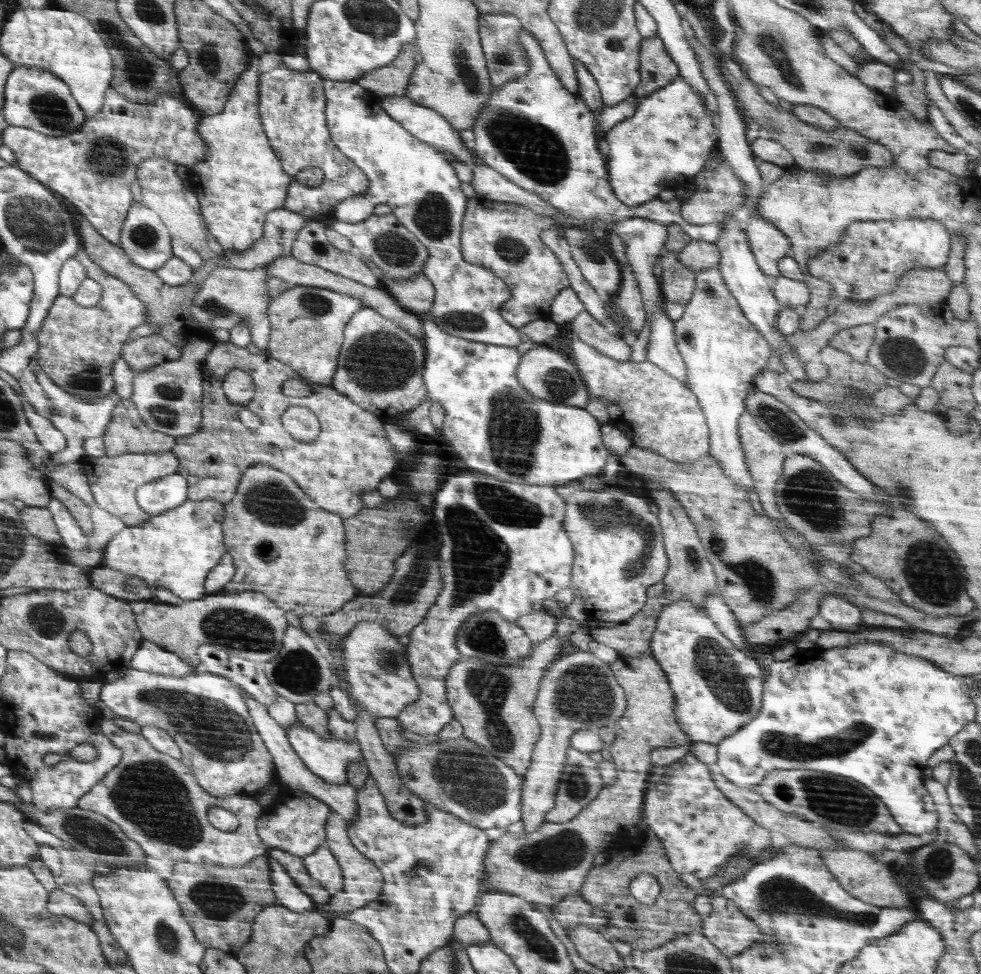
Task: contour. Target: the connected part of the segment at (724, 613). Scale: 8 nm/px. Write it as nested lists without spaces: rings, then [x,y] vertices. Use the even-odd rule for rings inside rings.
[[[719,593],[709,594],[705,598],[705,611],[716,623],[721,633],[730,639],[738,650],[745,650],[744,646],[746,646],[747,640],[744,638],[742,629],[740,629],[740,622],[726,606]]]

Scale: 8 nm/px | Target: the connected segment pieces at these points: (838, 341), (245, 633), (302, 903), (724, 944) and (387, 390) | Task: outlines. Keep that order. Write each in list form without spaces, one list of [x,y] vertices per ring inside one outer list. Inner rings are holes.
[[[874,323],[861,324],[854,328],[841,330],[827,344],[852,355],[854,360],[864,363],[867,360],[866,354],[869,354],[868,348],[873,346],[873,342],[875,341],[875,334],[877,334],[877,330]]]
[[[218,592],[200,600],[185,601],[182,605],[161,603],[156,600],[131,601],[139,629],[147,640],[158,643],[185,658],[194,668],[204,664],[199,650],[205,644],[225,646],[239,652],[244,660],[264,664],[281,652],[285,632],[289,627],[285,610],[264,593]]]
[[[267,853],[266,855],[272,867],[273,891],[276,892],[277,904],[298,913],[313,910],[316,907],[313,900],[297,886],[290,874],[286,874],[284,867],[275,858]]]
[[[720,894],[710,898],[712,912],[704,917],[702,934],[713,946],[732,958],[764,941],[761,928],[746,918],[734,902]]]
[[[362,308],[358,311],[358,318],[350,322],[346,327],[346,346],[341,346],[342,358],[338,358],[337,371],[334,373],[334,382],[330,386],[334,390],[348,396],[362,409],[376,414],[384,424],[394,419],[396,414],[412,411],[426,399],[426,388],[424,388],[424,348],[418,344],[418,339],[413,337],[406,329],[403,329],[392,319],[383,317],[373,308]]]

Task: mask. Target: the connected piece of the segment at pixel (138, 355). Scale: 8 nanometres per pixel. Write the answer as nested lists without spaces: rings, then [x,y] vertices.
[[[160,334],[140,337],[125,345],[123,357],[134,370],[143,372],[158,365],[178,360],[183,350]]]

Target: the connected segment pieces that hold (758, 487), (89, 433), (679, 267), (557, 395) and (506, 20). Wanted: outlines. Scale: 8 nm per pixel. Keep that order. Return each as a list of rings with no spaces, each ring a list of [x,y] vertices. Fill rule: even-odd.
[[[746,411],[741,414],[741,421],[738,422],[738,434],[745,452],[746,468],[755,480],[755,491],[761,502],[762,513],[776,522],[784,522],[776,502],[777,482],[784,474],[785,465],[782,443],[778,442],[778,439],[774,439],[772,435],[766,434],[766,431],[762,431],[754,418],[752,413]]]
[[[42,370],[38,374],[40,382],[46,390],[46,394],[50,395],[52,400],[52,417],[50,420],[54,422],[56,428],[62,430],[69,439],[69,445],[62,453],[54,455],[54,461],[62,465],[68,463],[79,463],[84,457],[87,457],[85,443],[88,438],[104,437],[108,431],[108,426],[112,423],[114,411],[119,406],[119,402],[123,401],[122,395],[114,392],[102,398],[102,400],[82,400],[82,398],[74,398],[74,394],[66,392],[46,371]]]
[[[666,250],[657,257],[655,264],[662,268],[660,287],[664,301],[686,304],[692,296],[696,274],[678,260],[677,254]]]
[[[529,345],[522,351],[521,364],[517,369],[517,378],[524,390],[534,398],[542,398],[546,402],[554,404],[566,404],[585,409],[588,404],[588,388],[578,374],[574,362],[570,356],[562,356],[562,353],[554,352],[549,346]]]
[[[481,14],[478,17],[479,35],[483,54],[486,58],[486,67],[489,70],[489,79],[492,86],[500,88],[507,82],[526,76],[530,70],[528,54],[520,46],[519,34],[521,33],[521,22],[513,14]]]

